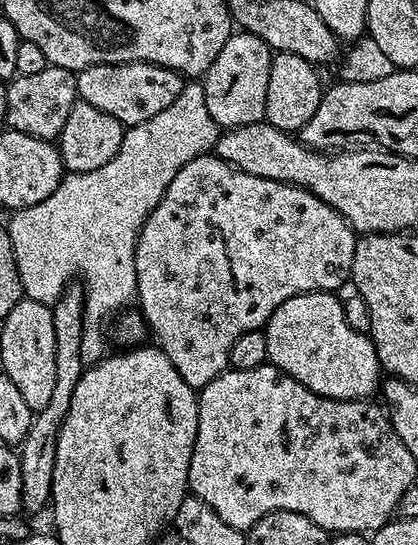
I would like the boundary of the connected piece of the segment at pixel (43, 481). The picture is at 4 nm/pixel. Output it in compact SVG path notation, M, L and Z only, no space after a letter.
M69 285L61 297L51 307L53 313L53 337L57 343L57 385L53 385L53 397L45 409L34 412L29 433L25 433L21 450L21 501L22 510L28 516L38 511L46 512L51 501L53 485L53 465L57 461L57 441L69 413L69 401L73 401L73 389L81 381L85 365L81 361L81 337L83 336L83 289L79 285Z

